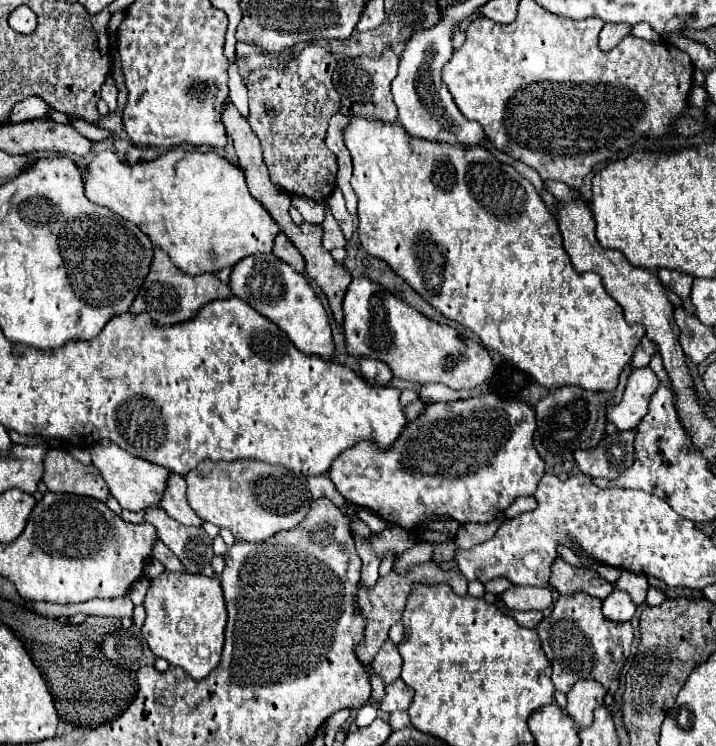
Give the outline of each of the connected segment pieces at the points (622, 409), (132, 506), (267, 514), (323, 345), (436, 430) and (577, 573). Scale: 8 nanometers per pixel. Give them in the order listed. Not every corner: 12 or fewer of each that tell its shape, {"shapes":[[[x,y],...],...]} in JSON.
{"shapes":[[[650,367],[632,369],[618,405],[606,409],[618,431],[648,413],[660,381]],[[112,441],[90,447],[124,509],[156,507],[168,469]],[[202,461],[188,505],[240,541],[298,525],[306,477],[262,461]],[[274,253],[232,267],[234,297],[302,353],[332,359],[328,315]],[[432,403],[328,477],[414,529],[494,521],[544,475],[534,407]],[[554,561],[550,585],[606,599],[614,591],[596,571]]]}

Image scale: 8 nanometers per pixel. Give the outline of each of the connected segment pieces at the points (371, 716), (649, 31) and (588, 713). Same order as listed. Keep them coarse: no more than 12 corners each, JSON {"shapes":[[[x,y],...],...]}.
{"shapes":[[[366,704],[358,710],[355,723],[367,727],[377,717],[378,709]],[[646,22],[637,23],[631,34],[661,43],[662,38]],[[578,681],[568,697],[568,715],[580,727],[604,703],[598,681]]]}

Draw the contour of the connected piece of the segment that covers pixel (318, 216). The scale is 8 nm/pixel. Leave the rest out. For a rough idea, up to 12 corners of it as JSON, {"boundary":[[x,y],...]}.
{"boundary":[[292,197],[304,221],[322,225],[324,203]]}

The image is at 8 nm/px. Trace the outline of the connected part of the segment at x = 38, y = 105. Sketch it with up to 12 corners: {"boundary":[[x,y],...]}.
{"boundary":[[40,97],[12,107],[10,121],[48,119],[52,109]]}

